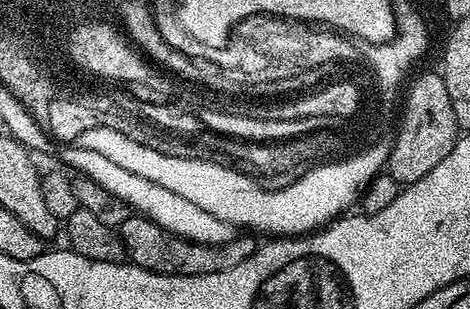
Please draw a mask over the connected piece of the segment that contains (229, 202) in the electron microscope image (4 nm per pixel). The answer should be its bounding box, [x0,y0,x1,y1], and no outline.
[74,127,392,236]

